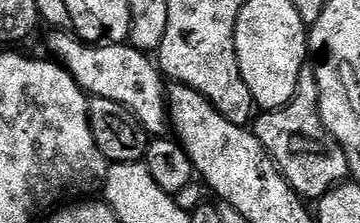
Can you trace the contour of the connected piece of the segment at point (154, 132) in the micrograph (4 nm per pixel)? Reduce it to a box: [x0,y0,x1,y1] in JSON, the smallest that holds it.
[48,31,170,138]

